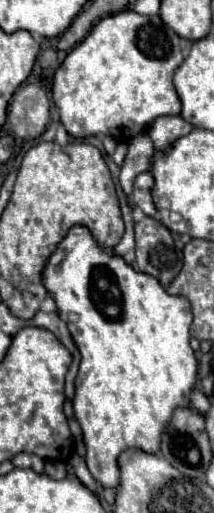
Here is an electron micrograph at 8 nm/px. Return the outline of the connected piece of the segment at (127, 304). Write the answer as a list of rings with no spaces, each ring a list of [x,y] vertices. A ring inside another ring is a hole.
[[[72,227],[68,237],[58,245],[44,269],[46,289],[52,293],[62,321],[66,321],[72,339],[76,341],[82,361],[76,377],[74,415],[82,427],[86,445],[86,465],[92,477],[102,485],[116,489],[120,485],[118,457],[124,449],[140,449],[144,453],[158,453],[166,425],[174,409],[192,407],[190,393],[196,385],[198,361],[190,347],[192,311],[186,297],[174,297],[164,287],[134,271],[122,257],[112,257],[100,251],[86,227]],[[118,303],[122,307],[118,317],[108,317],[104,307]]]

